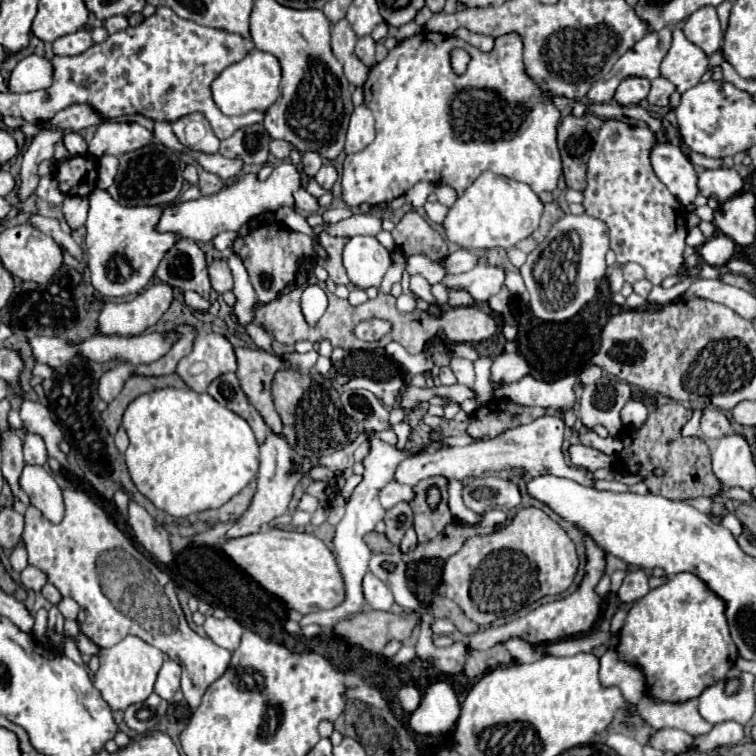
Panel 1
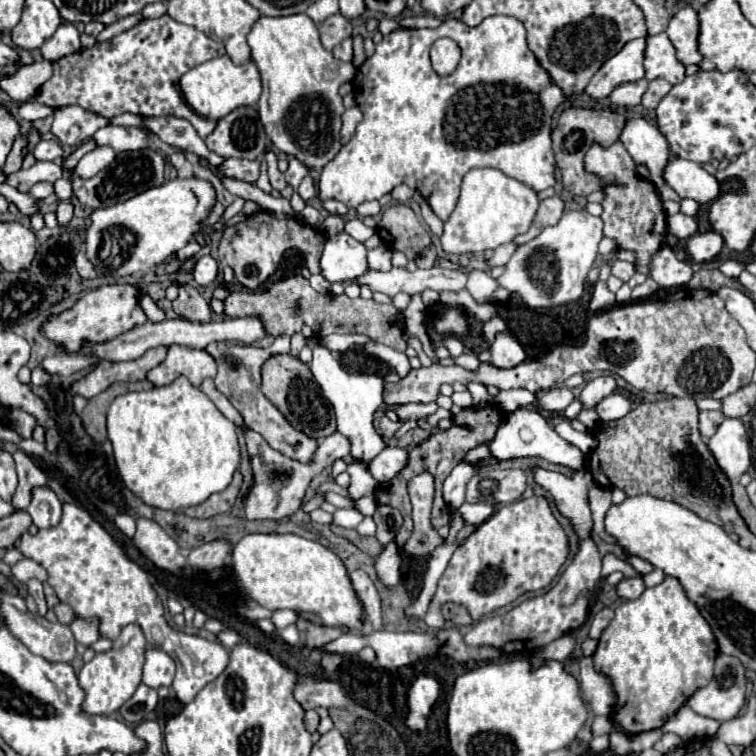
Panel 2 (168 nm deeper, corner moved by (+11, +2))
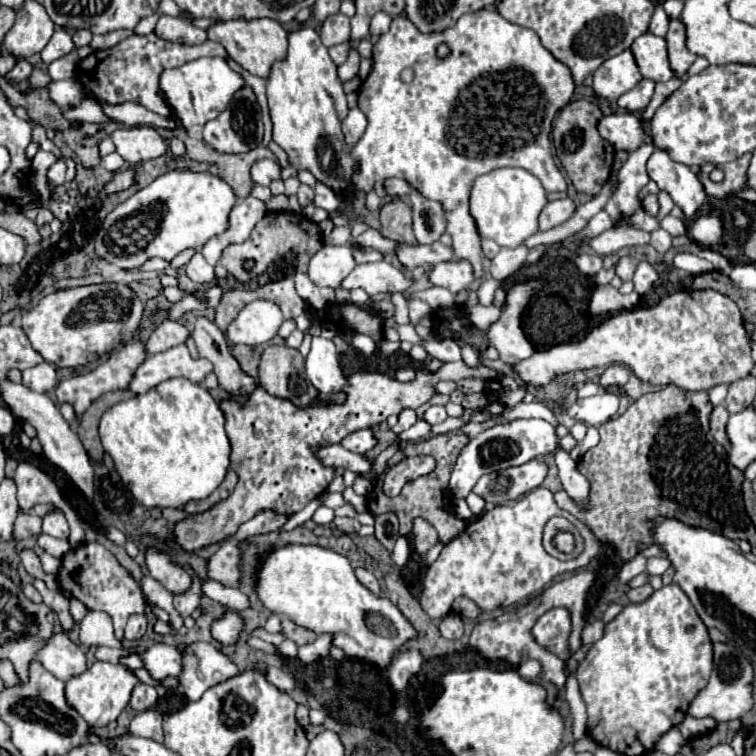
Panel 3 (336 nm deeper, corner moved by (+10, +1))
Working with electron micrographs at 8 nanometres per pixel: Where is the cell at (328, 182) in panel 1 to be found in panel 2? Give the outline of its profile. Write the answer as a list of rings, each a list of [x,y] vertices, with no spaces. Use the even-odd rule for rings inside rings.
[[[307,174],[305,178],[303,178],[303,182],[301,182],[301,186],[297,188],[297,192],[299,192],[299,196],[307,202],[307,200],[311,200],[315,194],[317,194],[317,190],[315,190],[315,182],[313,182],[313,178]]]

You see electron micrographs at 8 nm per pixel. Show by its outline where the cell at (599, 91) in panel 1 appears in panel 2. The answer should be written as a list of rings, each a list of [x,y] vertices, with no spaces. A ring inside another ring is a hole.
[[[645,38],[627,42],[613,58],[609,58],[591,78],[585,92],[591,98],[607,98],[617,86],[625,82],[635,82],[645,76],[643,70]]]

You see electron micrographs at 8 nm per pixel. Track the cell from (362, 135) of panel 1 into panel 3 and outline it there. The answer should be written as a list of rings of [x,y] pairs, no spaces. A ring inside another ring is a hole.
[[[358,107],[350,109],[350,113],[342,121],[342,133],[344,133],[346,145],[352,147],[362,137],[364,129],[366,129],[366,115]]]

